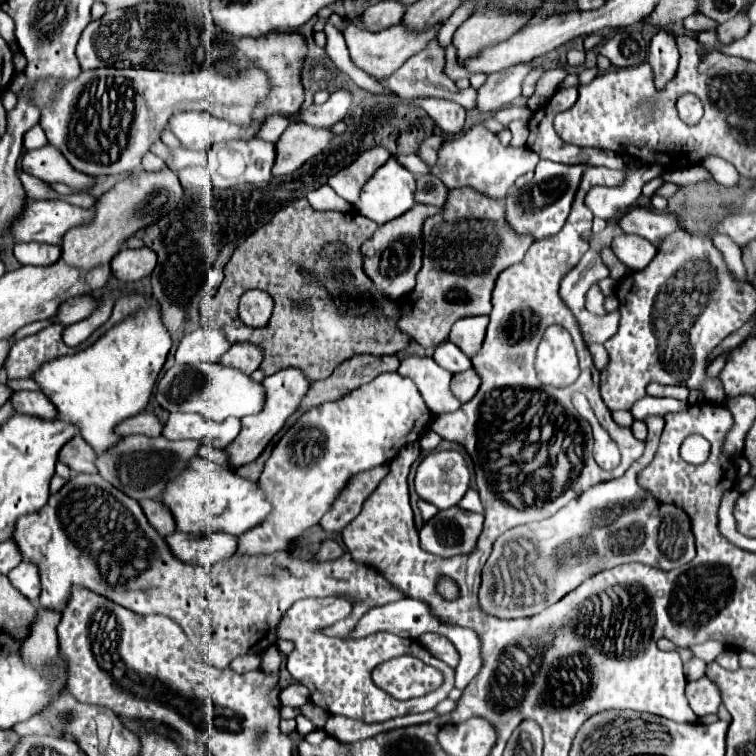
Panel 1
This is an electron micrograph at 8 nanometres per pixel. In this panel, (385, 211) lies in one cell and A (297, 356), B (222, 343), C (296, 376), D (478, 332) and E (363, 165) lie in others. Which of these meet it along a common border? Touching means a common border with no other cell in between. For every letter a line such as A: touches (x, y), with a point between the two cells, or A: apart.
A: touches (366, 217)
B: apart
C: apart
D: apart
E: touches (371, 176)

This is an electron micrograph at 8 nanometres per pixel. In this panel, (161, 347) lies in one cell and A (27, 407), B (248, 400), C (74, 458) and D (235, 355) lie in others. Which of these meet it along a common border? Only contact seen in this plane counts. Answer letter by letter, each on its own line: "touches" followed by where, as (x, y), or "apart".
A: touches (51, 402)
B: touches (155, 384)
C: touches (88, 443)
D: apart

